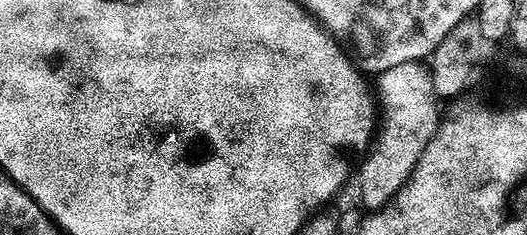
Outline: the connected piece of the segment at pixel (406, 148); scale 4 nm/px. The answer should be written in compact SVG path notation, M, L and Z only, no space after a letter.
M422 62L396 64L396 68L388 68L377 75L376 90L380 95L380 102L384 104L386 112L384 120L380 122L380 129L369 147L362 167L357 167L358 194L362 197L361 205L367 211L381 210L404 188L404 184L412 176L424 148L438 131L438 93L432 88L432 76L429 69Z

